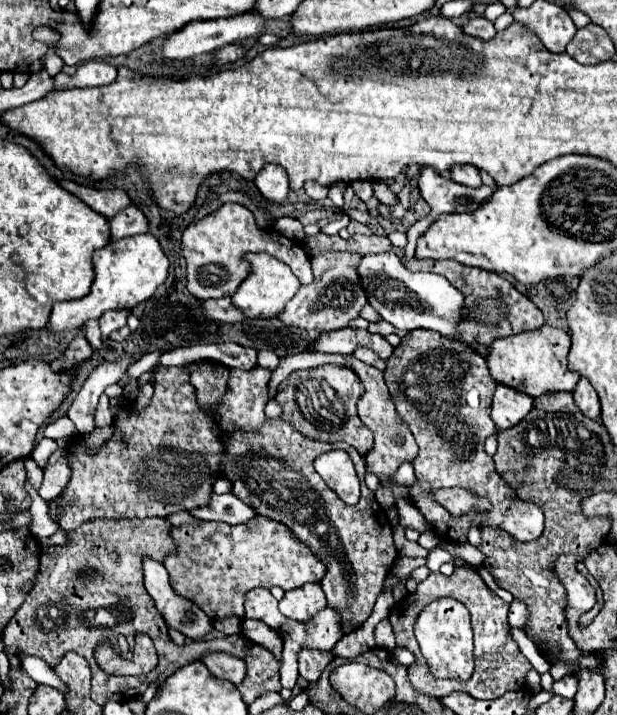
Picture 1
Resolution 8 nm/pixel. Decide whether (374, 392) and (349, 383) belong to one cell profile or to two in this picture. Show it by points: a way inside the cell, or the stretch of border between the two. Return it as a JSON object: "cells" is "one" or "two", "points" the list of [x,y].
{"cells":"two","points":[[348,365],[350,370],[355,371],[364,387],[363,396],[357,403],[359,419],[371,430],[374,437],[373,448],[364,457]]}

